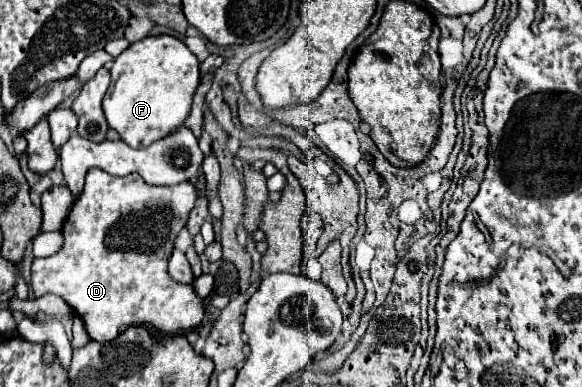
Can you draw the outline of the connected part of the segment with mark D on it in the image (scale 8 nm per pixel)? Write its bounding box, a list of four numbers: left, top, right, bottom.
[31,168,205,342]

